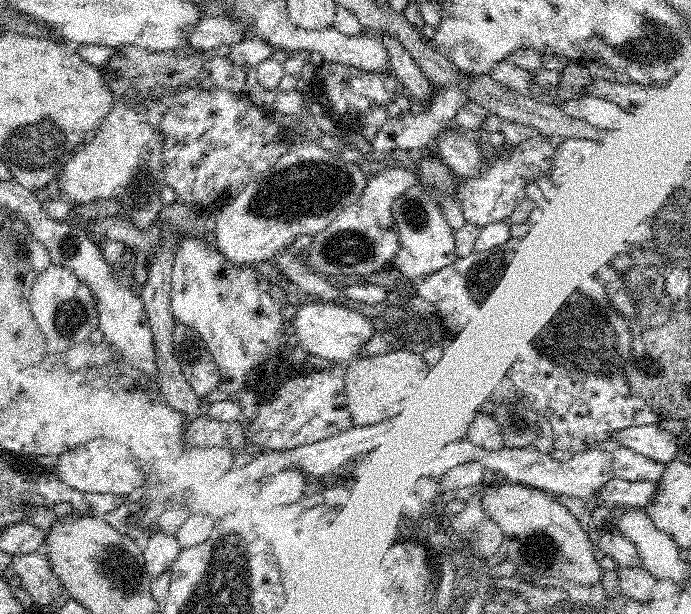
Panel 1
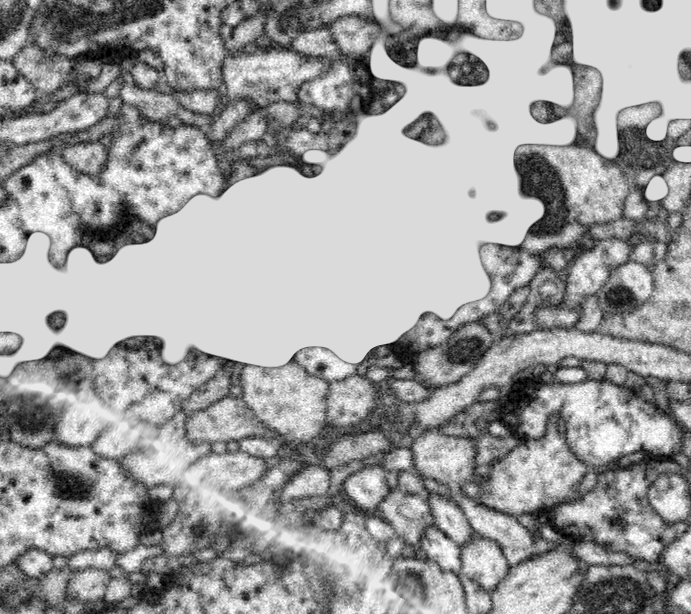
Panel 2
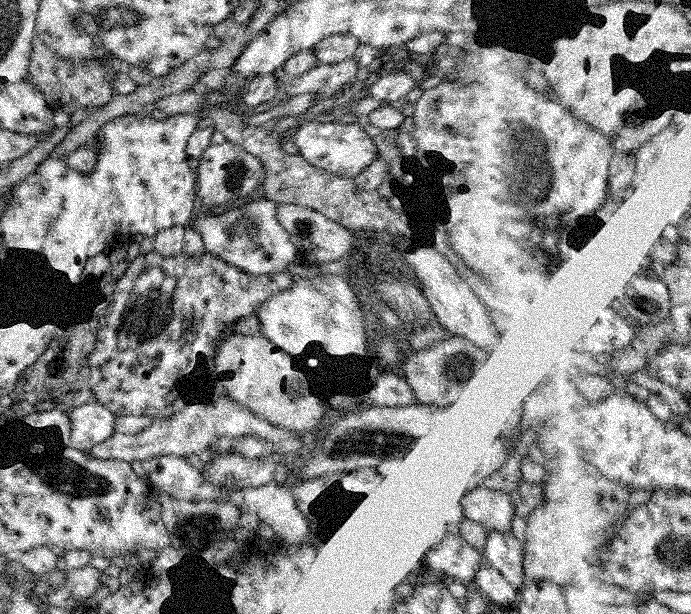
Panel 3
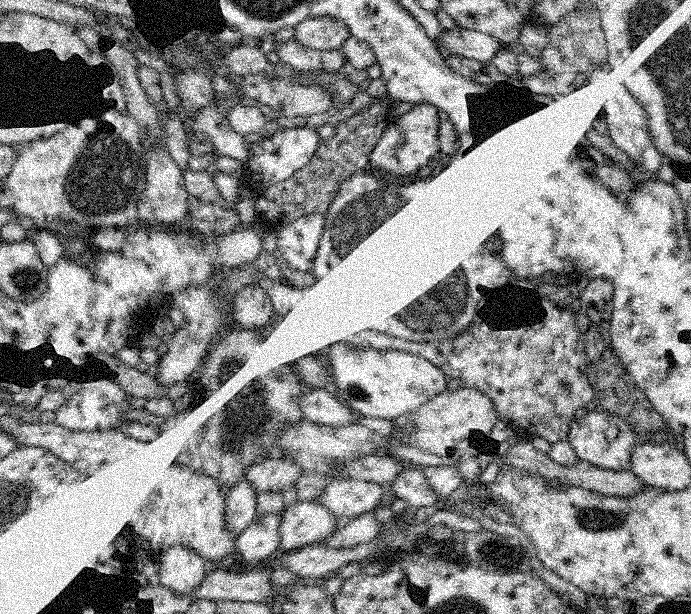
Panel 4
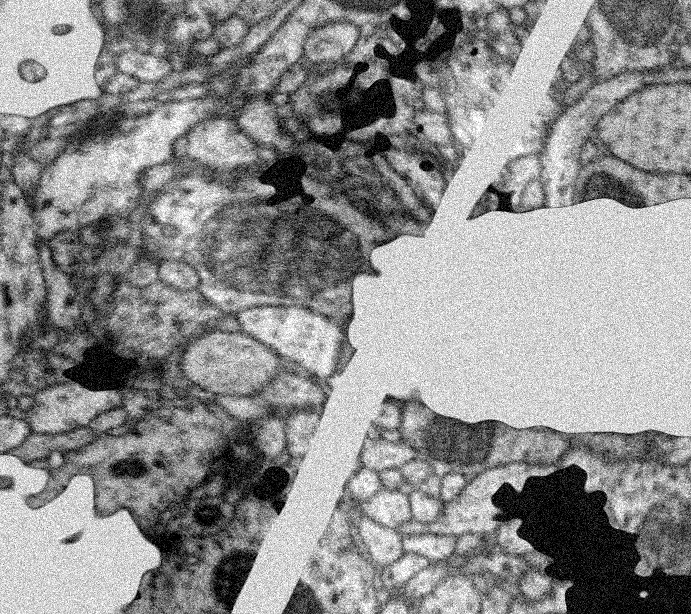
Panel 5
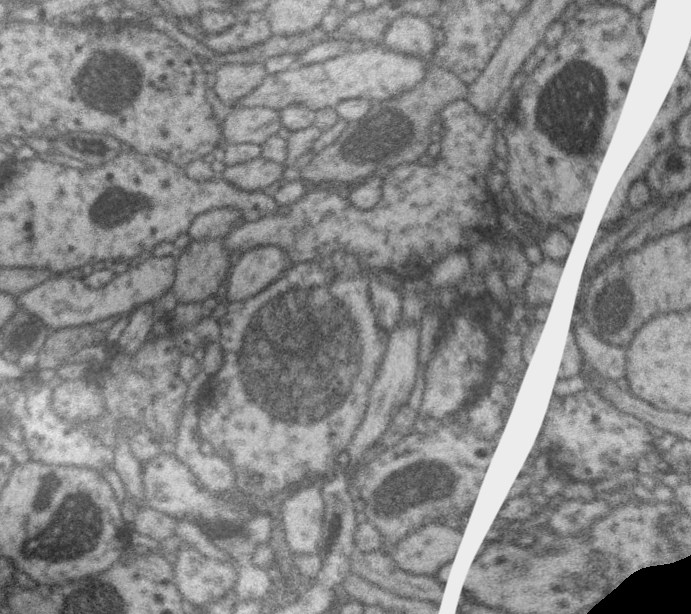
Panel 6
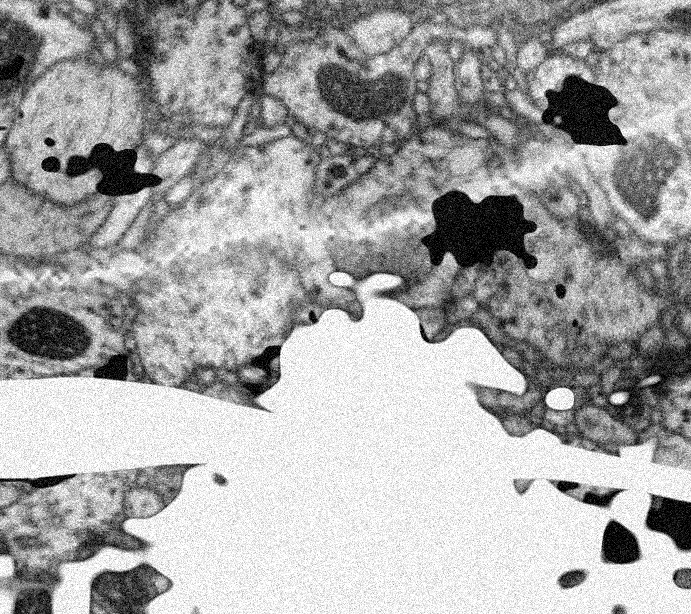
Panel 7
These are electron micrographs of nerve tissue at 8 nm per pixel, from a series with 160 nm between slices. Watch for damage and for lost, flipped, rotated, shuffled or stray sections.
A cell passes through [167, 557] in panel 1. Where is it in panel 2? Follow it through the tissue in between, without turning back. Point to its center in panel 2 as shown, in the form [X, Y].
[482, 561]

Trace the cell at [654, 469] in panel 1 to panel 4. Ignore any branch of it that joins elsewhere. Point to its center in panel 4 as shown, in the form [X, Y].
[605, 441]

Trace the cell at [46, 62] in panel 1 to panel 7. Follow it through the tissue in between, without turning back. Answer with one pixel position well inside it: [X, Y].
[69, 130]

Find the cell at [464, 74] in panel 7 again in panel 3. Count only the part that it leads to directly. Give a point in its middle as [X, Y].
[225, 177]

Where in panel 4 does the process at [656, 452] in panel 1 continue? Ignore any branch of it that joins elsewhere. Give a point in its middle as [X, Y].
[665, 466]

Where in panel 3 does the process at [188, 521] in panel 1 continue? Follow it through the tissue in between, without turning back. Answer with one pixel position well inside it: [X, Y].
[493, 584]

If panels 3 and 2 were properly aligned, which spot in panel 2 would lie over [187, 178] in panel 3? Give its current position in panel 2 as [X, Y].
[209, 186]

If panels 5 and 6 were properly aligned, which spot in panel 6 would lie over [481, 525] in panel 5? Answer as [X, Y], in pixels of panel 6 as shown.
[358, 56]

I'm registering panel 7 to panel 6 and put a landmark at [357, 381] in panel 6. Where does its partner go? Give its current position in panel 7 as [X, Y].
[363, 202]

